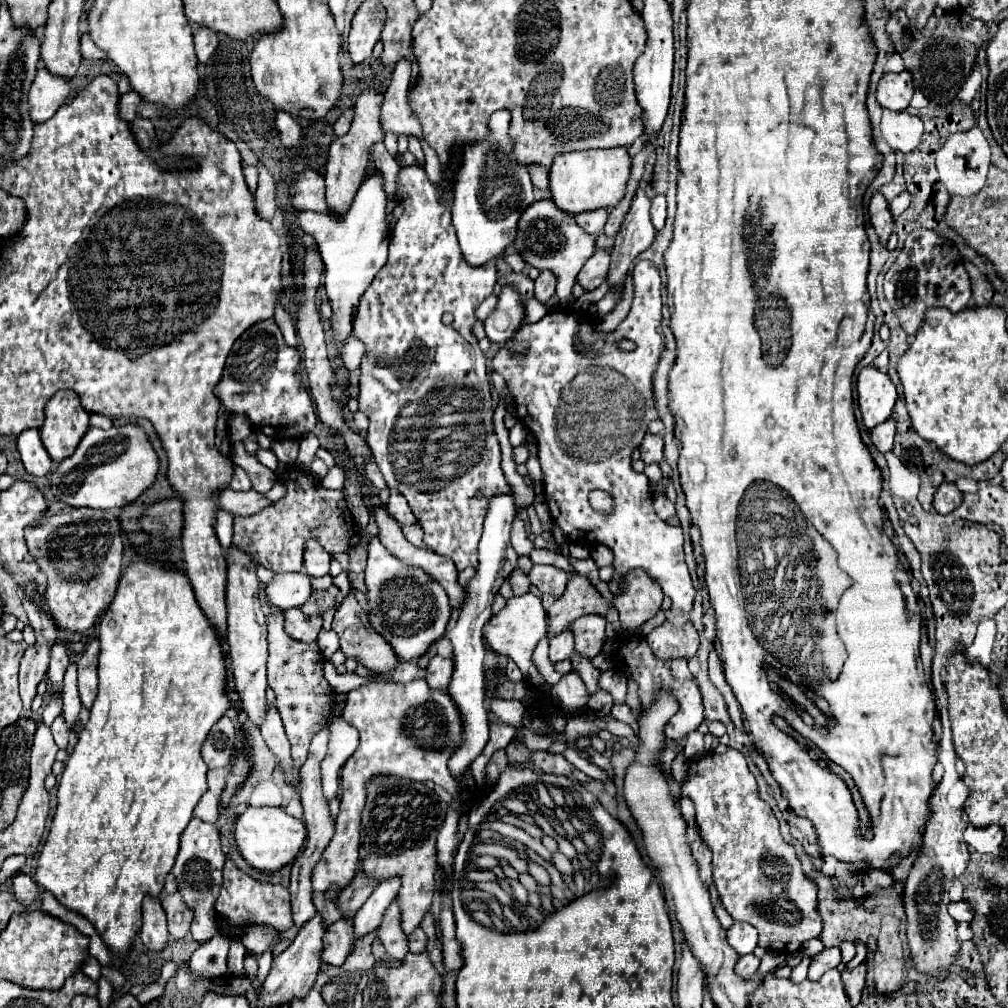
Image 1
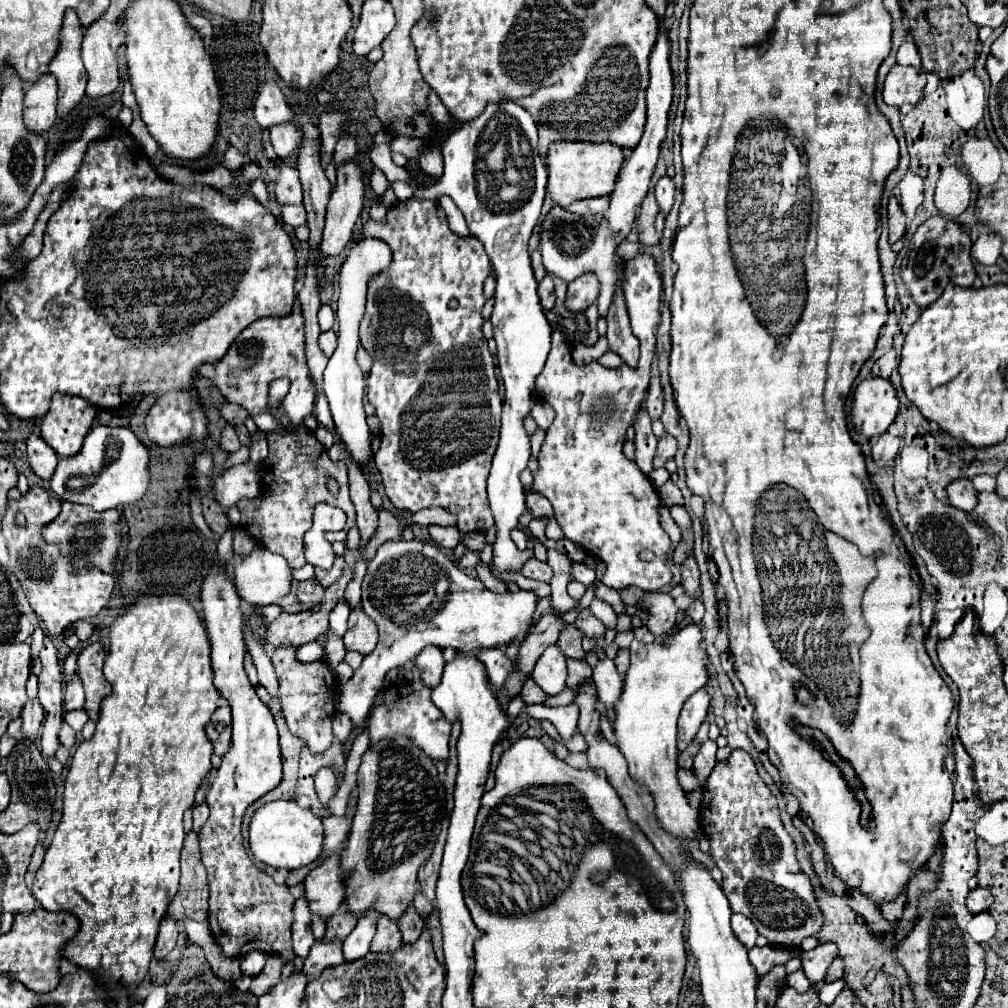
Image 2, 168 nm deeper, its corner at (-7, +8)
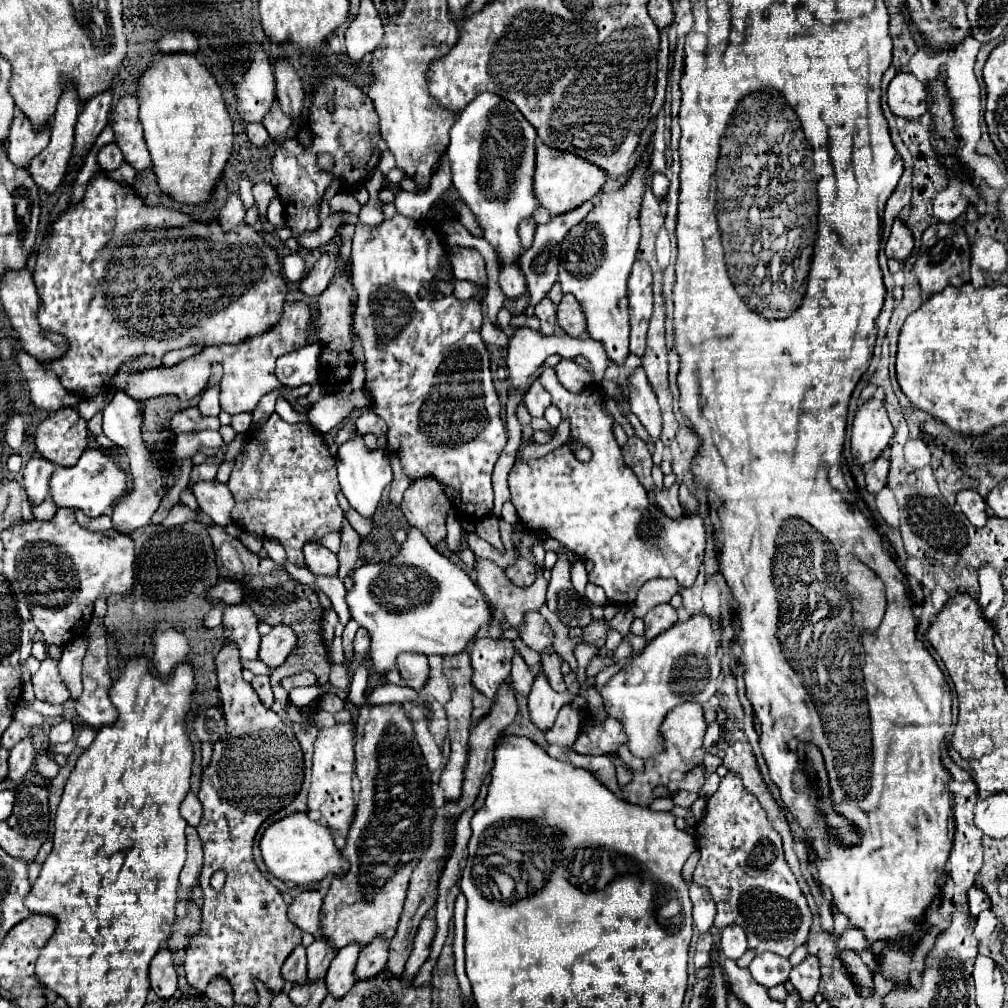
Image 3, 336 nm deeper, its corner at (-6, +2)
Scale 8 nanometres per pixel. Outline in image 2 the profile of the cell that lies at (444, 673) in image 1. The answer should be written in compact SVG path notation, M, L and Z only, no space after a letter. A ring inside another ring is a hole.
M423 648L419 652L419 656L415 658L415 668L421 672L421 680L423 684L427 684L429 688L435 688L441 680L441 672L445 668L445 660L443 660L443 650L441 648Z

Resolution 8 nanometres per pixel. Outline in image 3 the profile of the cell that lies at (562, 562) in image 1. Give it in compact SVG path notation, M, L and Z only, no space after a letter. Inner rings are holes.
M588 582L588 586L586 586L586 598L592 600L594 604L598 604L598 606L606 602L606 594L604 594L604 590L602 590L600 586L594 586L592 582Z

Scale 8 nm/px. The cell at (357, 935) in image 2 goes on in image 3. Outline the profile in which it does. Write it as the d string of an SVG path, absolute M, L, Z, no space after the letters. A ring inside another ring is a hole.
M350 942L348 946L340 948L336 958L330 964L330 970L326 972L326 986L330 994L336 998L344 996L356 982L354 970L356 970L356 958L360 954L362 946L358 942Z

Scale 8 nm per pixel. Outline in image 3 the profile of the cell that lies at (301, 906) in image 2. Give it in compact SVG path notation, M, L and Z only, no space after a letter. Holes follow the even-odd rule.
M300 944L286 958L286 962L282 966L282 976L284 976L286 982L304 984L308 980L306 972L308 972L308 966L306 966L306 948Z

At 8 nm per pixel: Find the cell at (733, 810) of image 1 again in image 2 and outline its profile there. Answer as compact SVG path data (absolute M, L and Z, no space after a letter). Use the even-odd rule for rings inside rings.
M733 750L727 762L717 762L715 770L707 778L699 816L701 830L711 844L709 854L715 860L717 868L723 872L721 888L729 898L731 912L745 914L757 926L757 932L761 936L765 936L771 944L787 948L799 948L803 938L815 936L821 930L821 910L817 906L809 878L801 872L795 860L795 844L781 824L777 800L759 778L755 764L745 750Z

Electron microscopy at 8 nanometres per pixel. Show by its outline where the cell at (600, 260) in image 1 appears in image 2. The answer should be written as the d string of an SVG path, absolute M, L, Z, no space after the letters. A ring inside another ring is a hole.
M593 274L579 276L577 280L569 282L567 298L565 298L567 310L571 314L583 314L591 304L597 302L597 292L599 292L599 284Z

